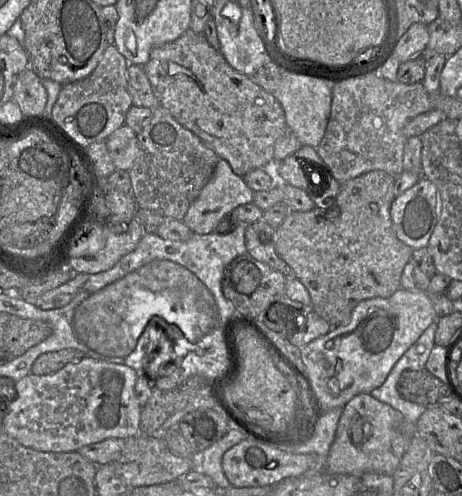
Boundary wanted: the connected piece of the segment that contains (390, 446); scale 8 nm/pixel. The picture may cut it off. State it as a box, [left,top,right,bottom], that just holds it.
[325,393,411,476]

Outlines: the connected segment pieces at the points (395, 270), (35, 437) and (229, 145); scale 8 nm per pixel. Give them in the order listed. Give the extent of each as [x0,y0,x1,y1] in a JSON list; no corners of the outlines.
[[275,170,413,327],[1,356,142,452],[143,29,288,177]]

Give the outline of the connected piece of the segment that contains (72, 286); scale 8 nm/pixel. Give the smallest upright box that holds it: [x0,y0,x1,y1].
[25,273,89,310]

